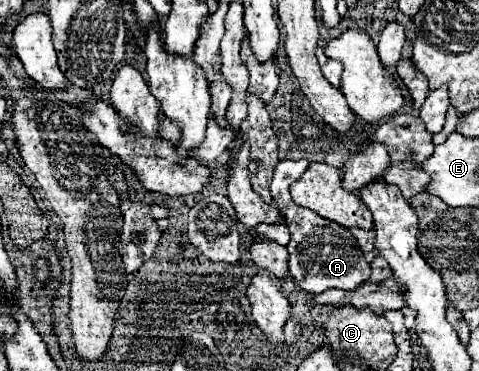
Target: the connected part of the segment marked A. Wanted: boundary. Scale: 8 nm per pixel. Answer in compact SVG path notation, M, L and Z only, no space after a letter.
M280 160L274 168L274 178L270 184L274 204L280 210L280 214L284 216L286 226L290 228L290 234L292 234L292 240L288 244L292 278L302 290L306 290L310 294L322 294L330 288L354 290L354 288L362 286L364 282L368 282L370 264L364 260L364 252L360 250L360 246L354 240L354 236L350 234L350 230L344 226L338 226L336 222L316 216L312 210L296 206L290 198L290 192L288 192L290 184L296 182L306 168L308 168L306 160L298 160L298 162Z

